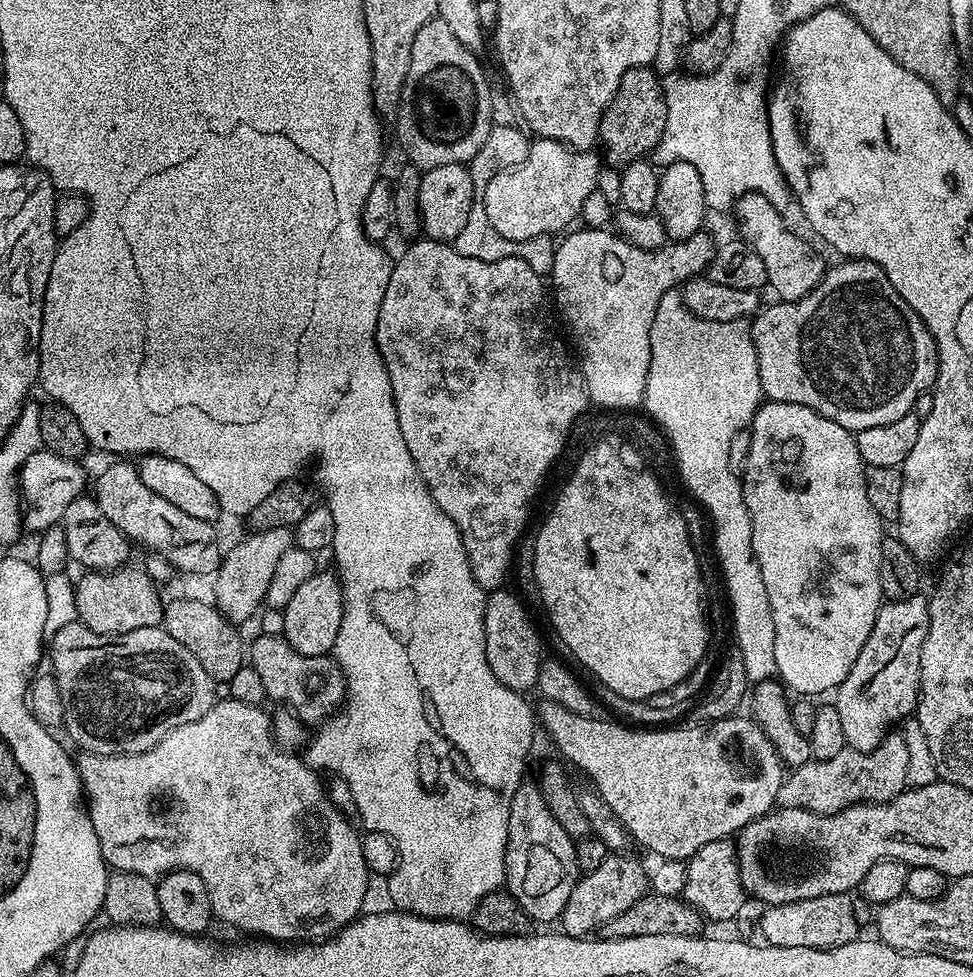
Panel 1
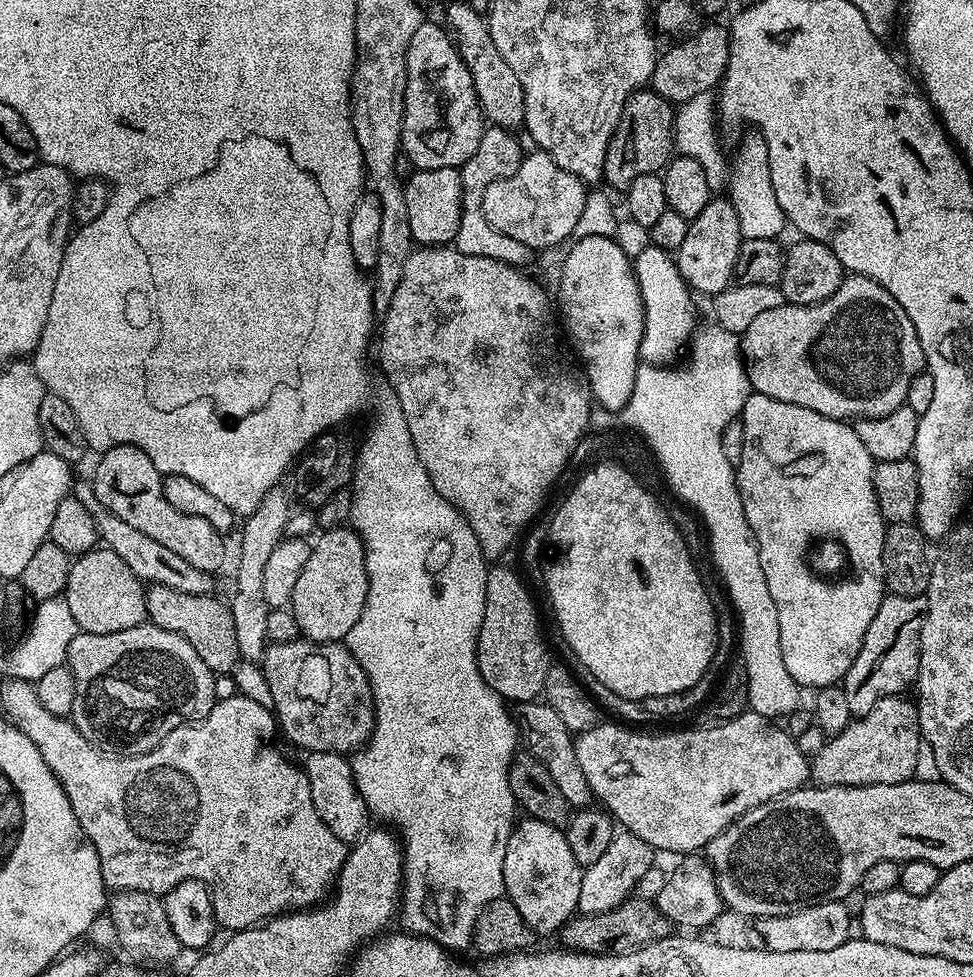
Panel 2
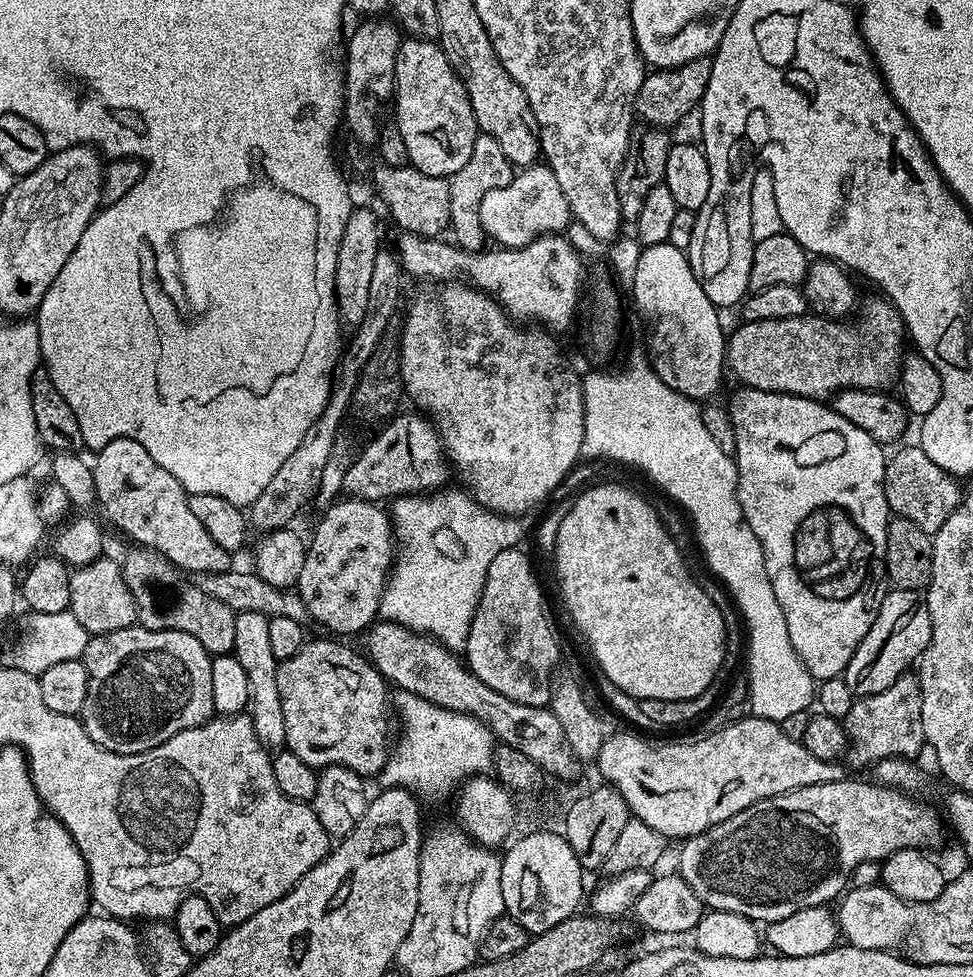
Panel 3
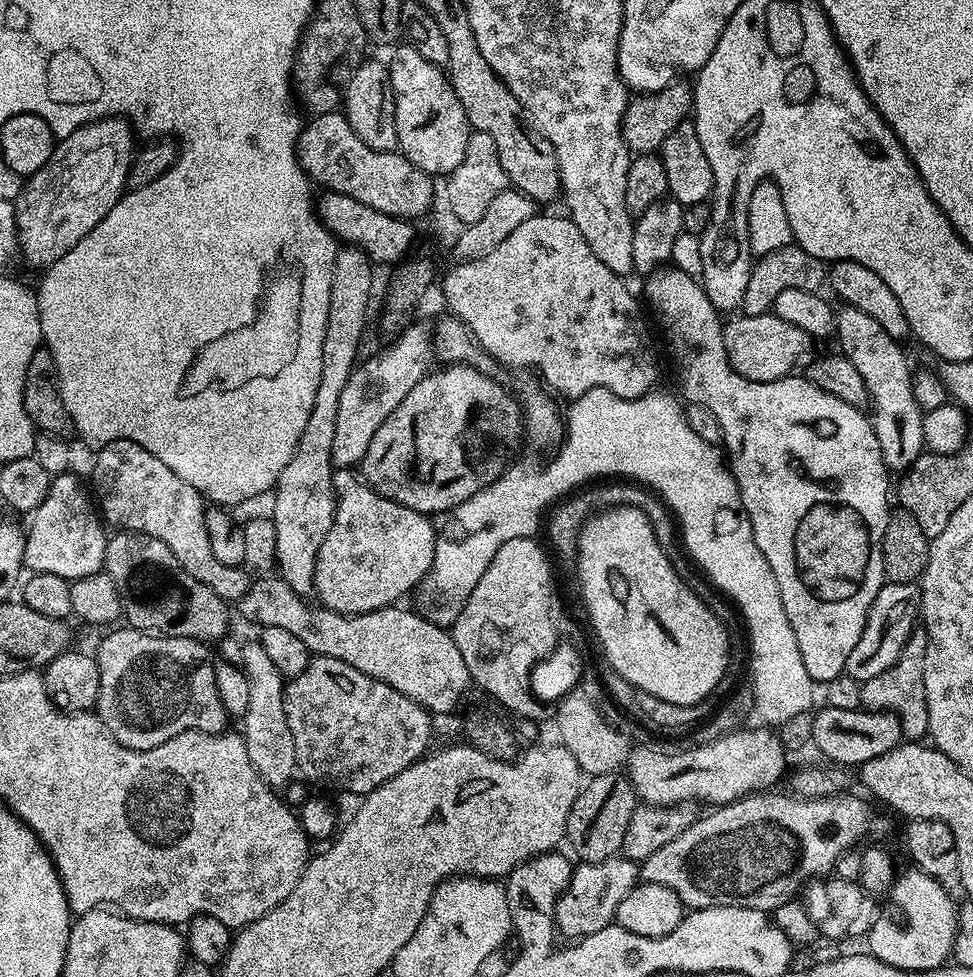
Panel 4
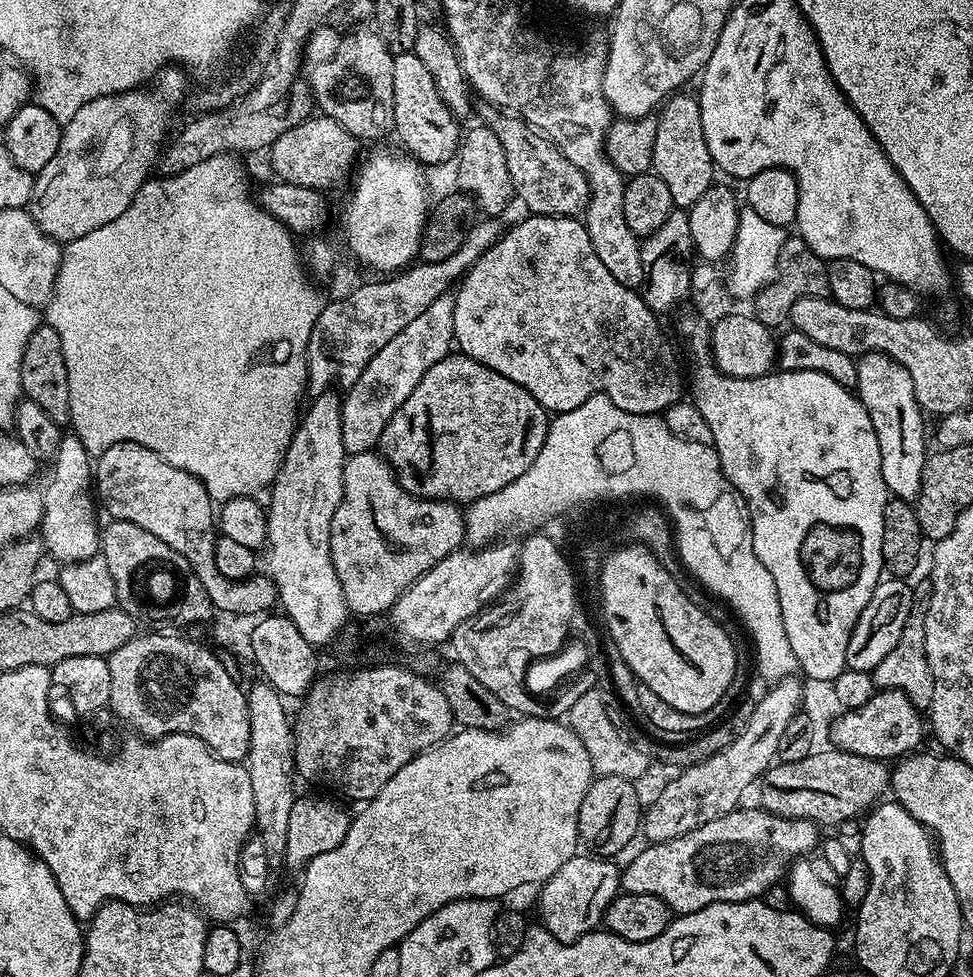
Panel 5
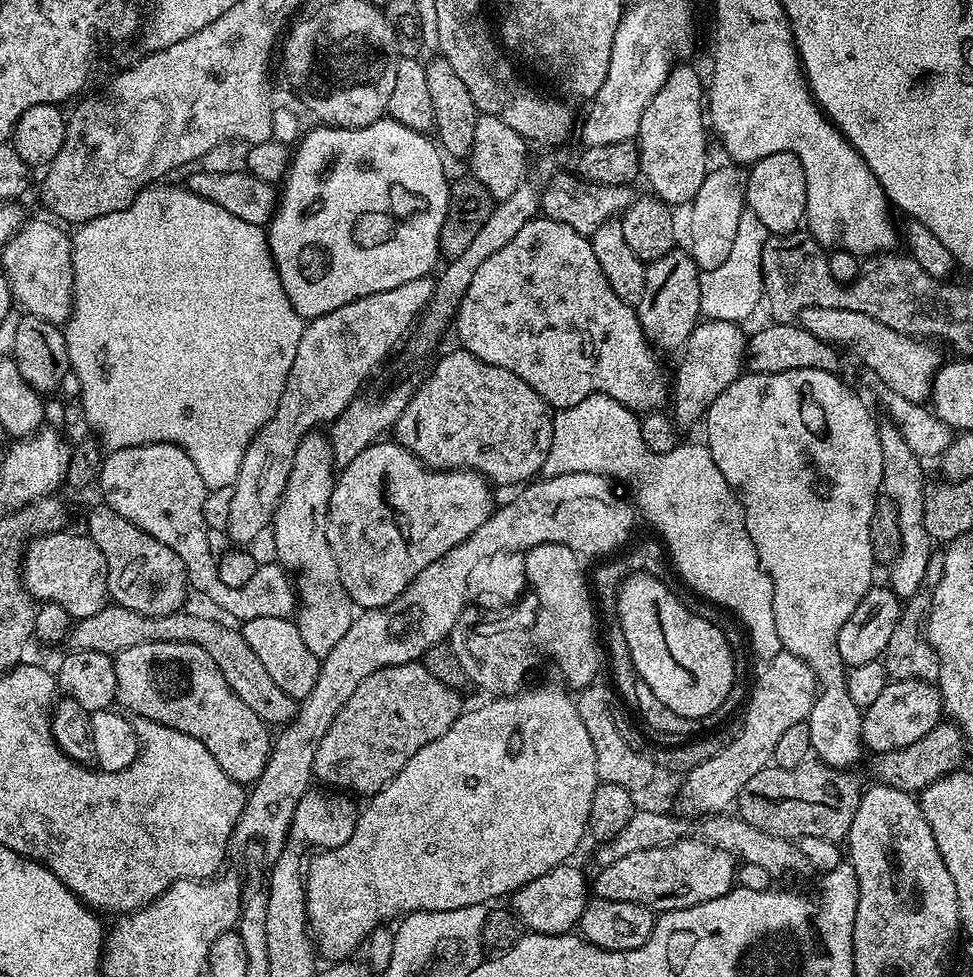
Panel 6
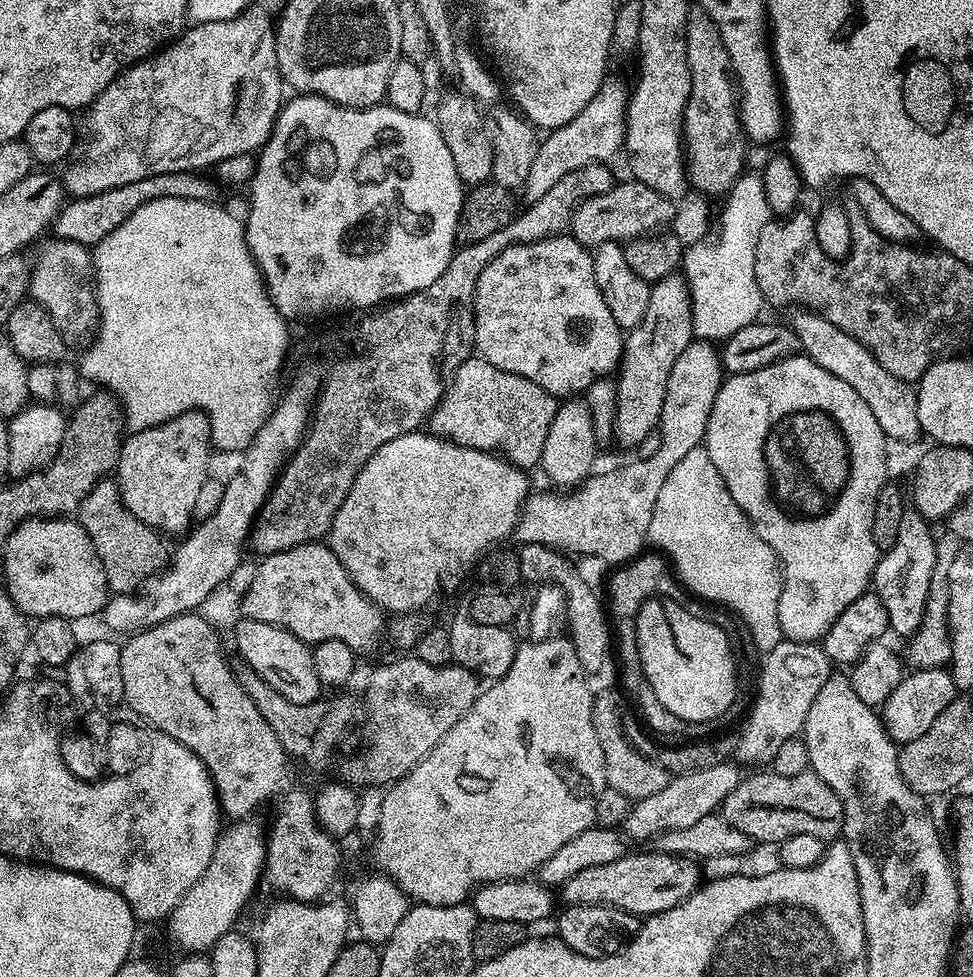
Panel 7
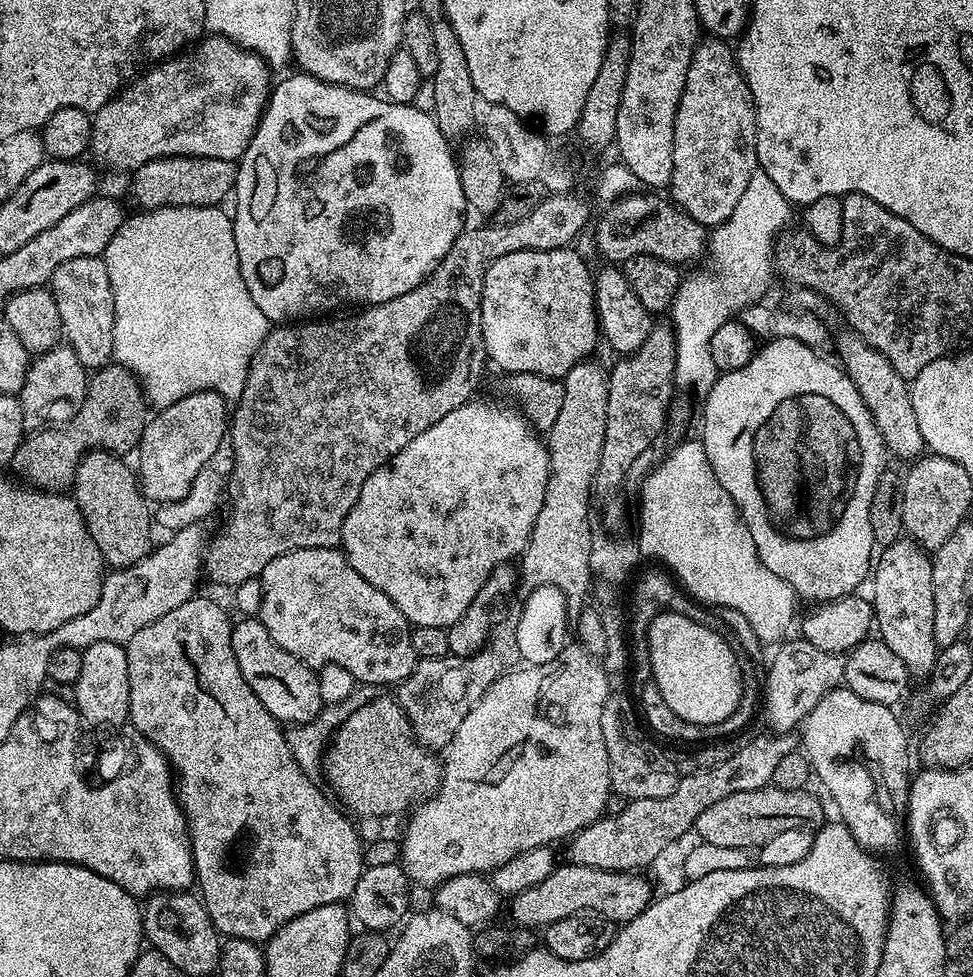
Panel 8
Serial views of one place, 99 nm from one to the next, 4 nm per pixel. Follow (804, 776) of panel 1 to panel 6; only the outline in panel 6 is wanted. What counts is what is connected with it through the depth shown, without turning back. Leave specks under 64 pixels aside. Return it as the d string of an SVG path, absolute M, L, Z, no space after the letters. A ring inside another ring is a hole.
M933 551L930 562L926 562L926 578L918 586L913 596L903 601L900 610L900 620L894 626L894 634L890 634L890 642L886 642L886 650L882 657L884 669L893 680L926 680L939 681L940 659L932 644L928 641L925 628L925 620L928 611L932 608L932 590L938 586L942 578L942 566L944 565L943 551Z

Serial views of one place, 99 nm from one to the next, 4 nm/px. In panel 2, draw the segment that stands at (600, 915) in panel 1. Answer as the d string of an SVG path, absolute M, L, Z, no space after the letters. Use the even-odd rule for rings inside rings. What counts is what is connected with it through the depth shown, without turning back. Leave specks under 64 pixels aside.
M617 831L612 837L610 846L602 853L602 858L588 868L583 869L578 877L580 885L576 888L576 904L579 915L606 914L606 910L614 910L622 906L635 893L642 874L654 866L654 850L638 834Z

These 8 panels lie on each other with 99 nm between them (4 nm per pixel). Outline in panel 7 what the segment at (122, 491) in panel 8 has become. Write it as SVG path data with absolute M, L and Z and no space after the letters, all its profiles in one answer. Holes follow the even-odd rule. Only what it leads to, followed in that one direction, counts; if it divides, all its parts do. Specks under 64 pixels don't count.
M101 478L99 482L82 498L78 519L82 530L90 534L98 558L106 570L106 582L116 594L131 594L151 576L164 571L169 559L170 548L163 544L161 533L146 522L134 518L122 502L120 488L112 478Z

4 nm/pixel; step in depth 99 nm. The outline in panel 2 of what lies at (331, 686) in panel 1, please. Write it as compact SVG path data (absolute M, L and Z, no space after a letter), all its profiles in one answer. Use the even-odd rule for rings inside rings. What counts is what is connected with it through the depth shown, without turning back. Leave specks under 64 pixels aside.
M297 638L281 644L269 643L264 650L262 667L266 681L270 684L274 715L279 731L292 744L304 748L305 753L332 751L352 754L367 744L376 721L376 707L372 705L370 682L343 643L314 644L310 640Z

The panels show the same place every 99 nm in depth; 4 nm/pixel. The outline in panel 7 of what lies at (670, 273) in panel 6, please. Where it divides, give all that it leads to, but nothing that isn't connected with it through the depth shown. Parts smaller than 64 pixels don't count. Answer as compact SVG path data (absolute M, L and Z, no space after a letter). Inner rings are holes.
M673 274L655 281L650 290L650 306L638 326L624 337L624 355L620 358L616 382L616 409L612 415L611 435L622 447L634 450L651 432L660 427L662 401L666 399L666 381L678 354L692 343L692 303L683 275Z

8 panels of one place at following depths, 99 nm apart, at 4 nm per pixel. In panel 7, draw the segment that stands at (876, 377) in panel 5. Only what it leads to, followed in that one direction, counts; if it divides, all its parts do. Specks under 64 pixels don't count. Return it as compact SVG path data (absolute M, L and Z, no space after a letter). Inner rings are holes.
M905 507L902 523L898 525L898 539L895 540L894 546L890 546L890 550L883 553L876 561L876 571L872 573L874 591L879 596L882 606L886 606L889 629L893 633L896 631L901 638L907 638L916 633L926 610L926 594L930 586L930 574L934 574L936 557L936 536L932 528L933 525L925 520L923 514L917 512L915 507Z

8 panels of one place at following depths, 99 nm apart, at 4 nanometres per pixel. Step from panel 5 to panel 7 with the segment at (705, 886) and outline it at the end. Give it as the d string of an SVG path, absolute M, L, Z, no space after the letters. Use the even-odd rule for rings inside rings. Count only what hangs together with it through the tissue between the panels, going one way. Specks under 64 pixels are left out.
M657 850L632 852L606 865L587 867L570 877L559 889L558 896L570 904L605 904L626 910L637 918L647 918L681 904L702 883L702 868L686 855L672 855Z

